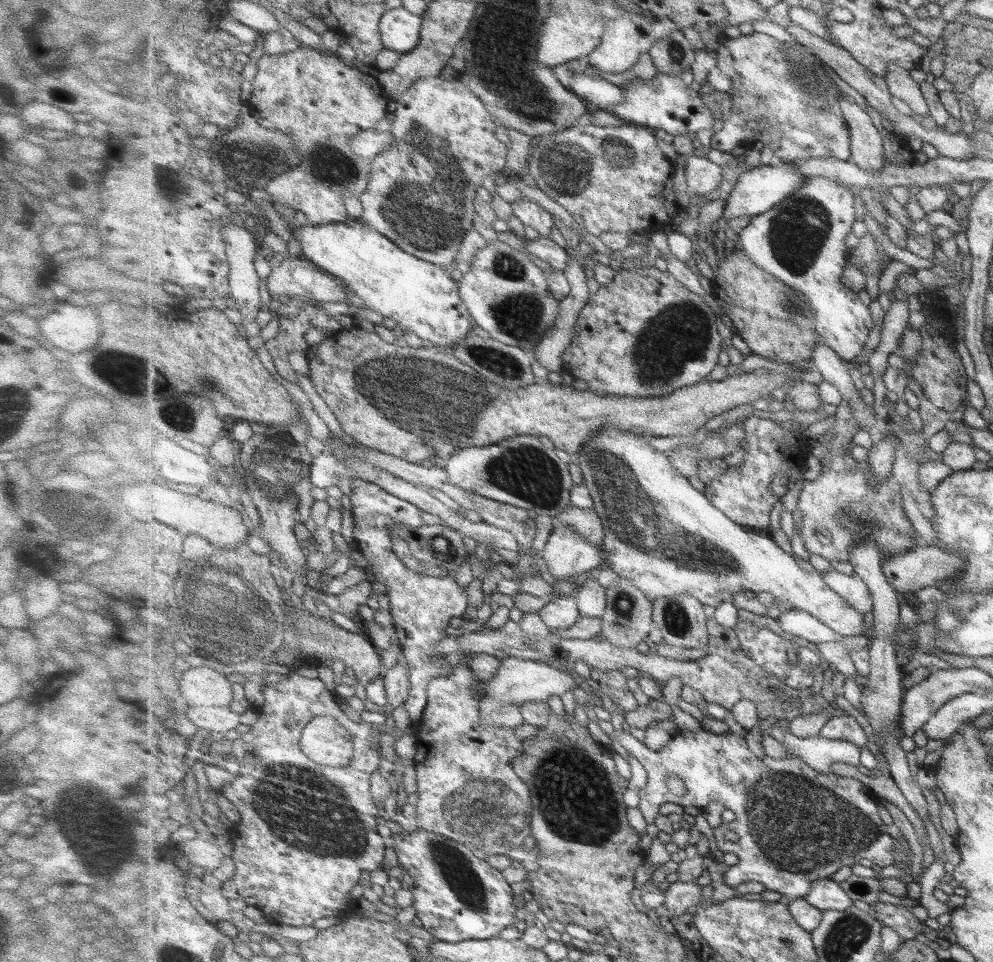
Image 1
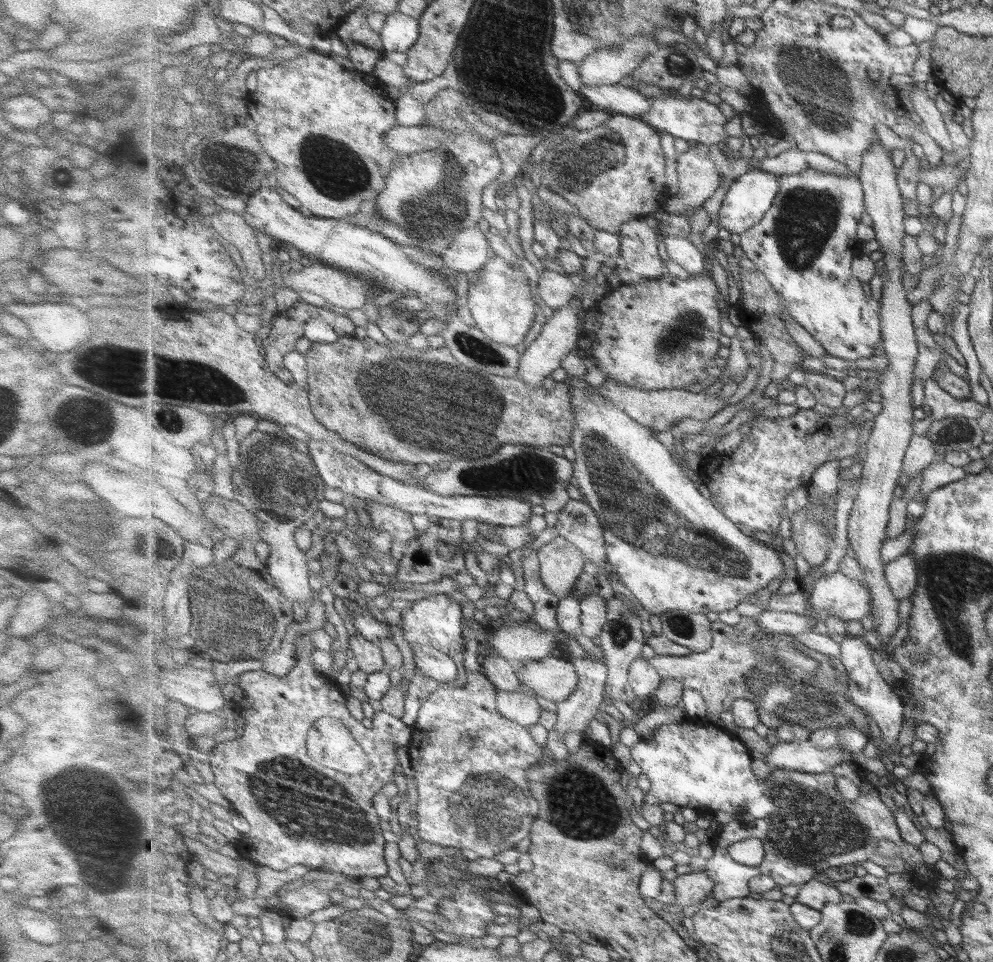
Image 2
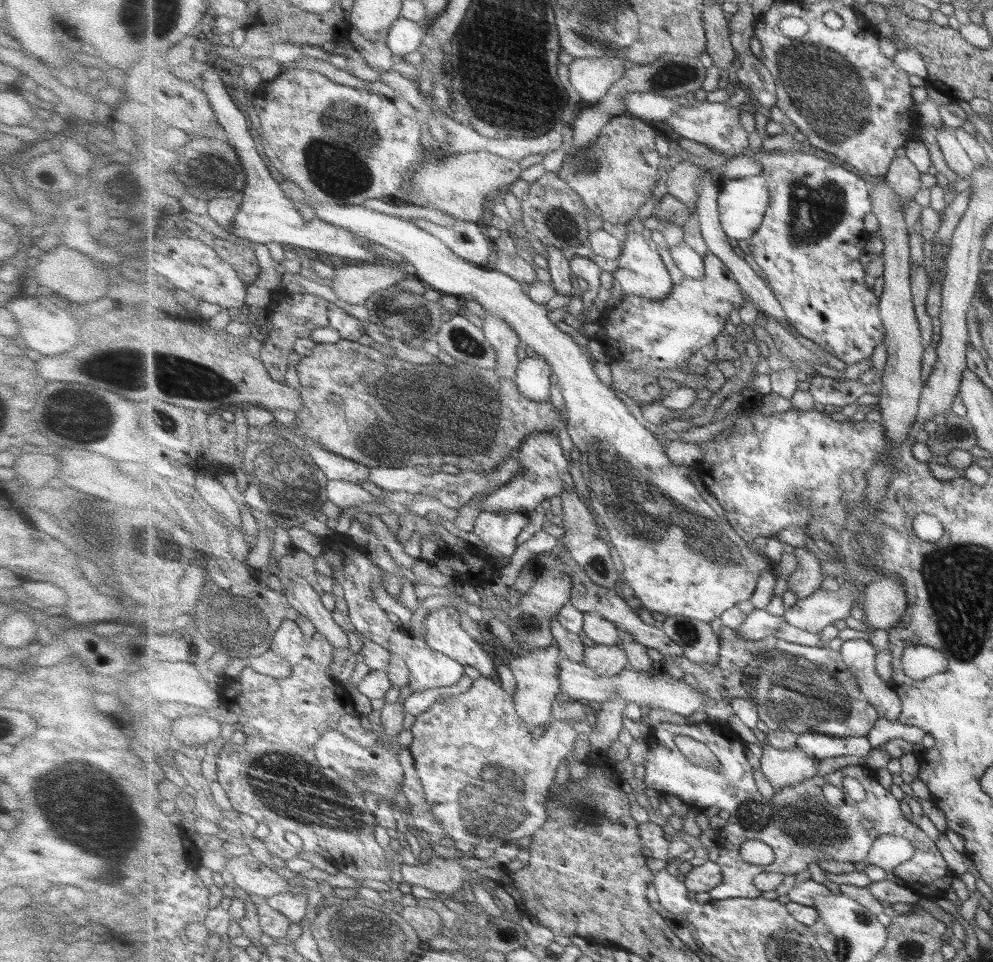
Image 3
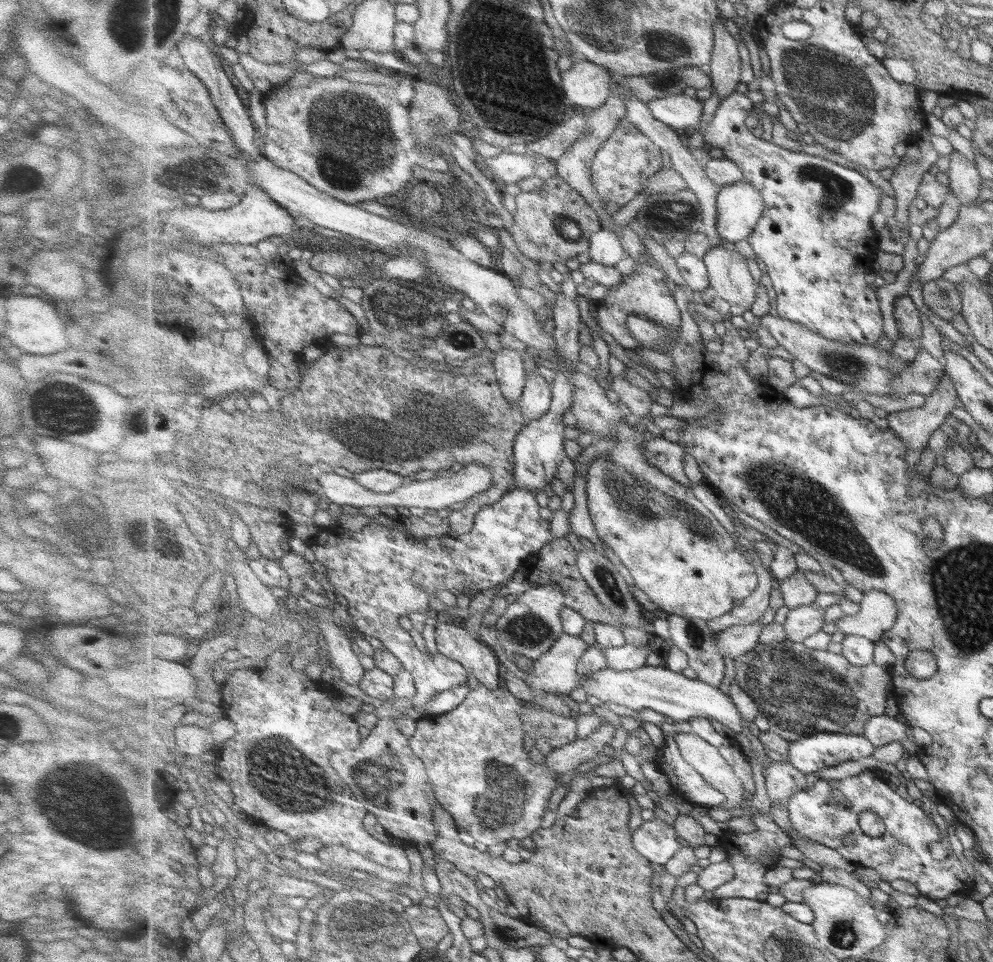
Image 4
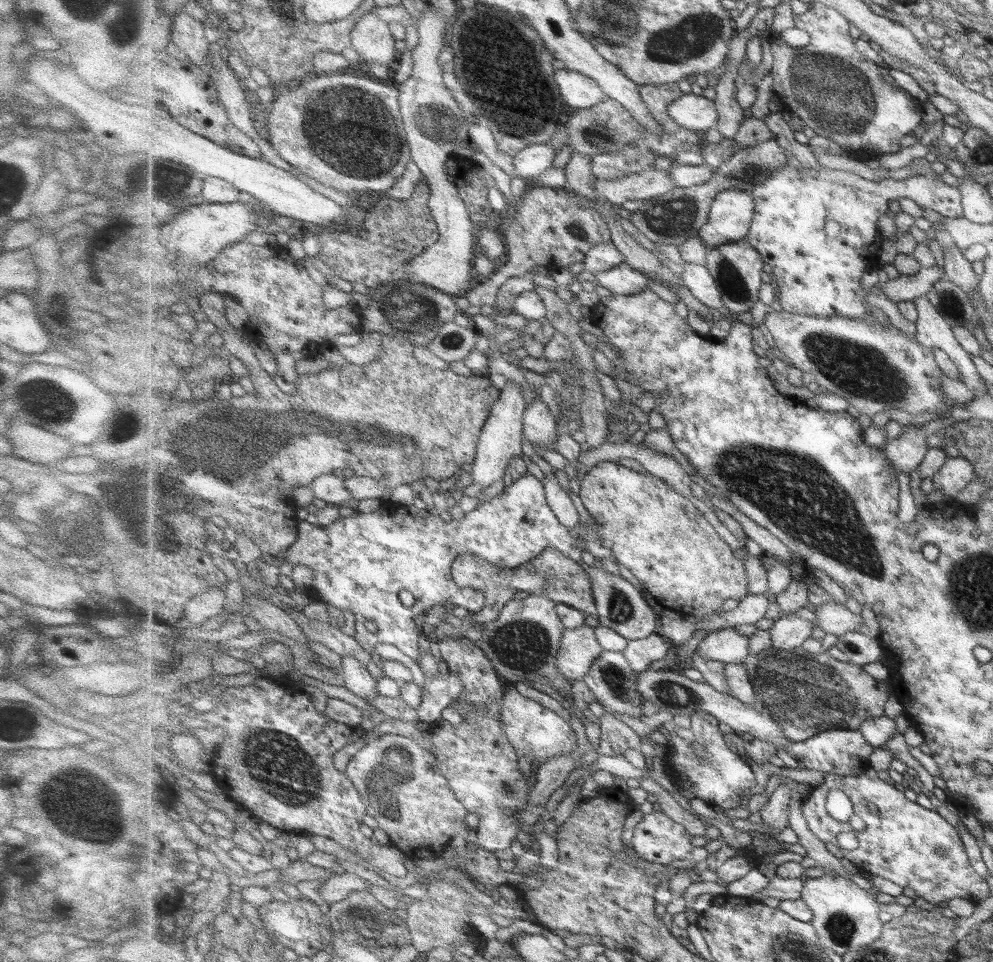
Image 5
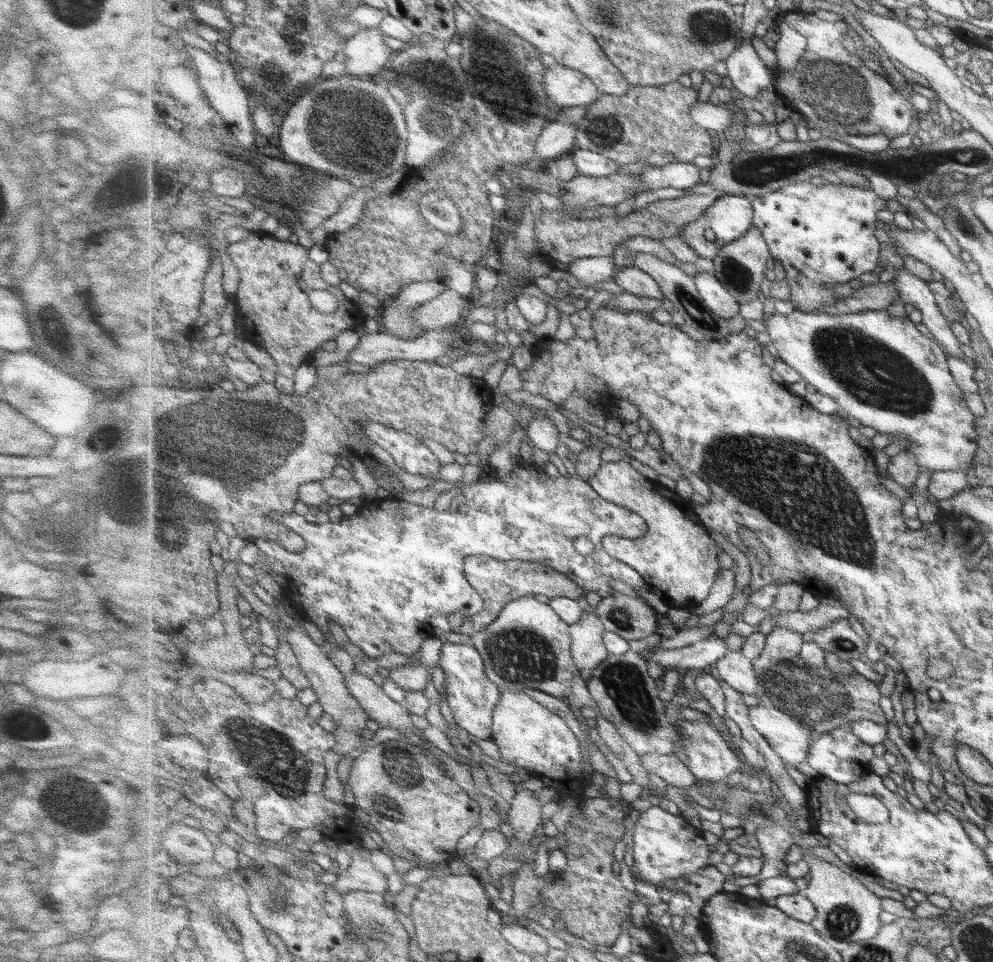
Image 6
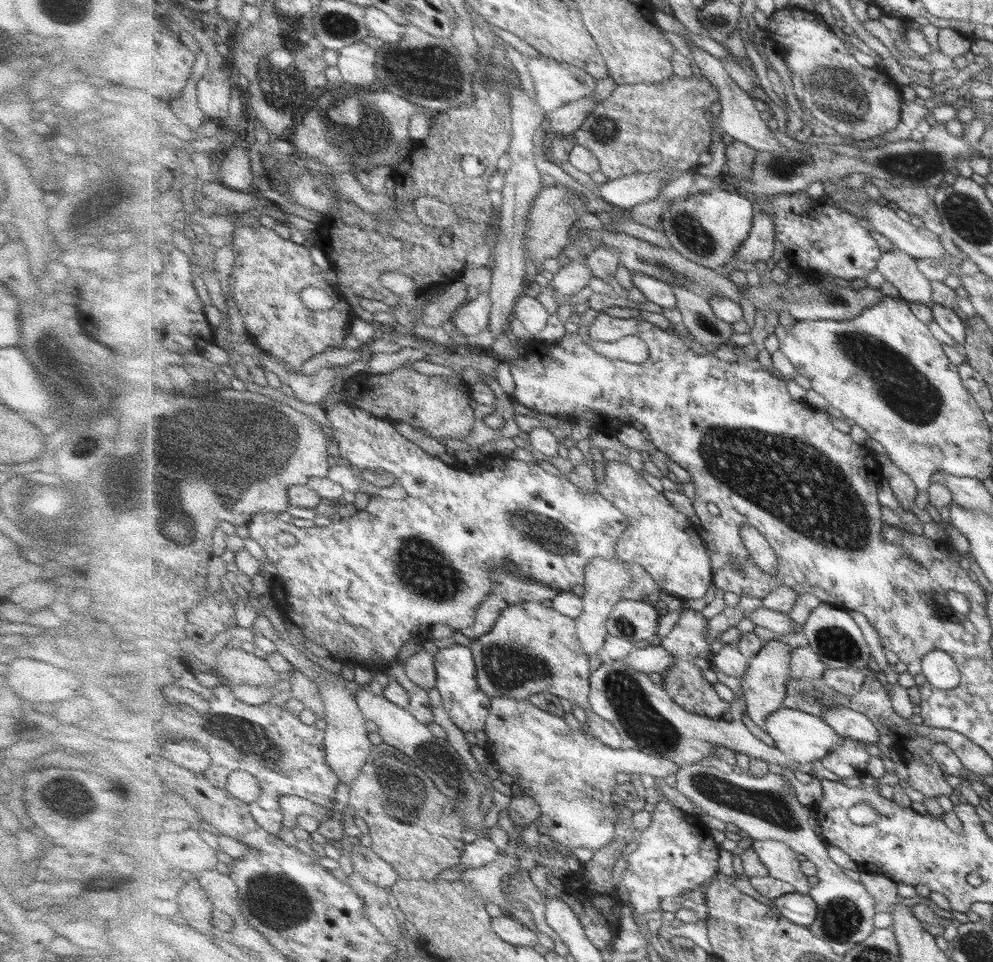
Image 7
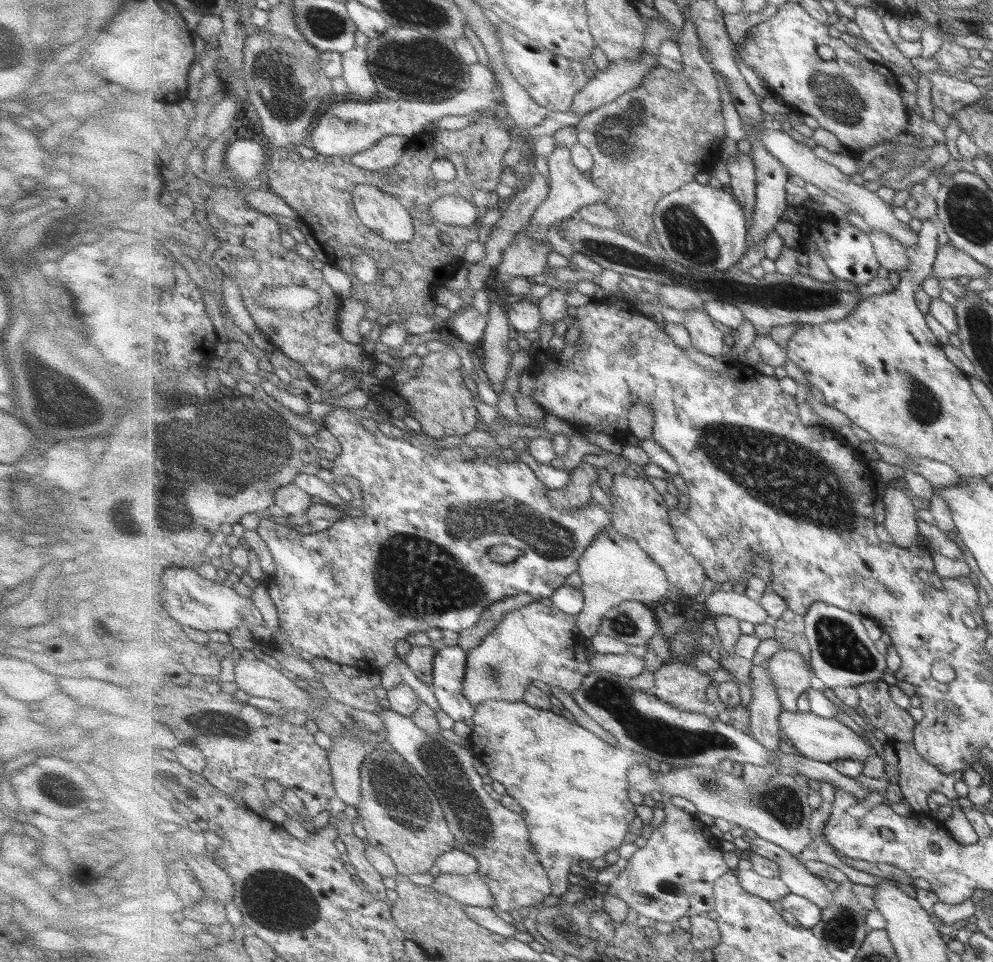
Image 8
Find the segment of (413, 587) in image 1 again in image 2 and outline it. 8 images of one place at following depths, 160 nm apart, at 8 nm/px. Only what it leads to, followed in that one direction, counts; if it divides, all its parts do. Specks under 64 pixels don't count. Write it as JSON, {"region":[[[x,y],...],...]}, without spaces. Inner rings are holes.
{"region":[[[373,501],[367,503],[370,504],[370,507],[367,507],[367,512],[373,519],[373,535],[378,532],[388,532],[391,542],[399,544],[407,544],[410,540],[420,536],[411,513],[390,504],[379,504]],[[445,593],[430,595],[427,599],[412,602],[409,609],[401,611],[401,616],[401,630],[411,648],[416,644],[434,646],[451,658],[455,658],[459,668],[463,668],[465,643],[463,639],[463,608],[461,608],[460,602],[450,599]],[[415,667],[414,676],[406,685],[406,707],[402,721],[412,727],[417,720],[419,711],[424,705],[424,702],[429,698],[429,695],[437,690],[442,684],[435,679],[427,678],[418,668]]]}

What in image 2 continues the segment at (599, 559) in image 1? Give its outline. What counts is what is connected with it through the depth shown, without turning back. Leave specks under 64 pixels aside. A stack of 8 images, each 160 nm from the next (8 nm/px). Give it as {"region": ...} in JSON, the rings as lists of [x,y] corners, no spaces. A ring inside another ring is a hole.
{"region":[[[561,535],[537,551],[540,560],[540,577],[549,592],[560,600],[572,595],[572,590],[587,564],[582,552]]]}

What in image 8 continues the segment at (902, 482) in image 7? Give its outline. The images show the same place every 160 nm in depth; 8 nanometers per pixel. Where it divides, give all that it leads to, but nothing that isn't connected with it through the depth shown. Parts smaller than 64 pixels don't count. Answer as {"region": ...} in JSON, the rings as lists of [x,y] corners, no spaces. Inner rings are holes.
{"region":[[[889,484],[887,495],[881,498],[885,506],[884,526],[888,534],[897,546],[905,549],[920,549],[928,547],[929,540],[922,536],[918,527],[918,513],[911,502],[911,496],[907,488],[899,489],[893,484]]]}

